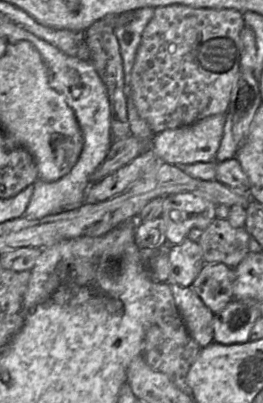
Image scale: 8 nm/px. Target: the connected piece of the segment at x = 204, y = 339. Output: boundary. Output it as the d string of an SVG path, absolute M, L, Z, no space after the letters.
M169 284L176 307L190 336L204 348L213 341L213 313L193 291L192 287Z

